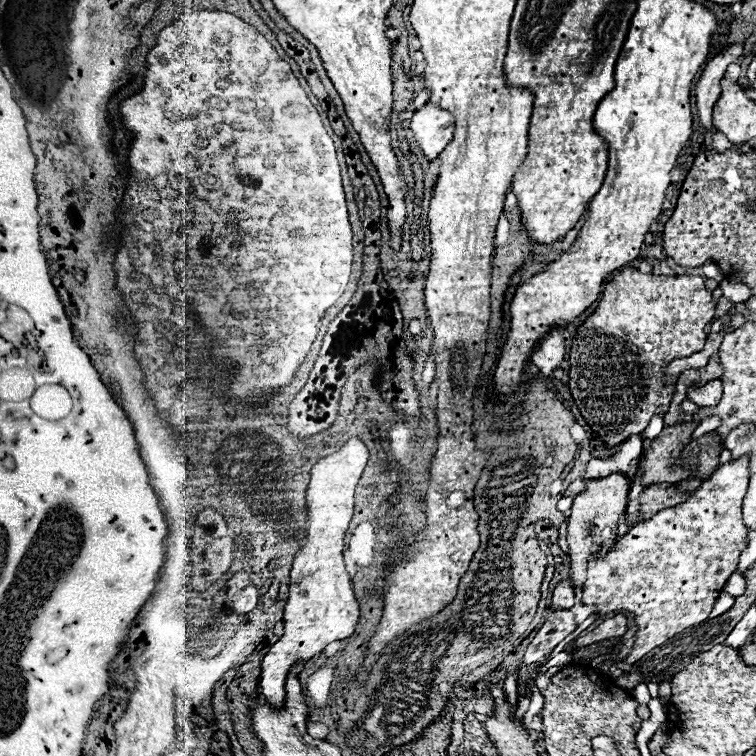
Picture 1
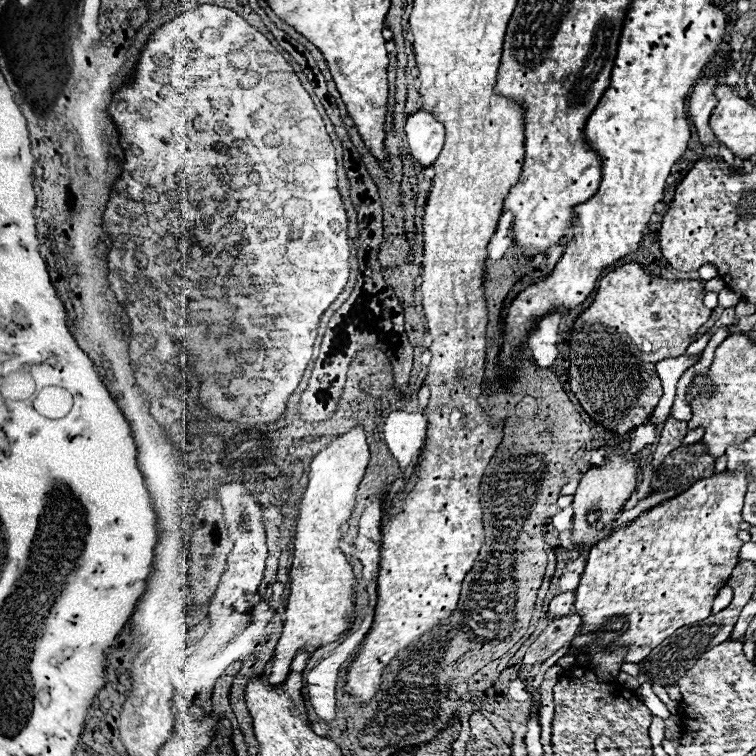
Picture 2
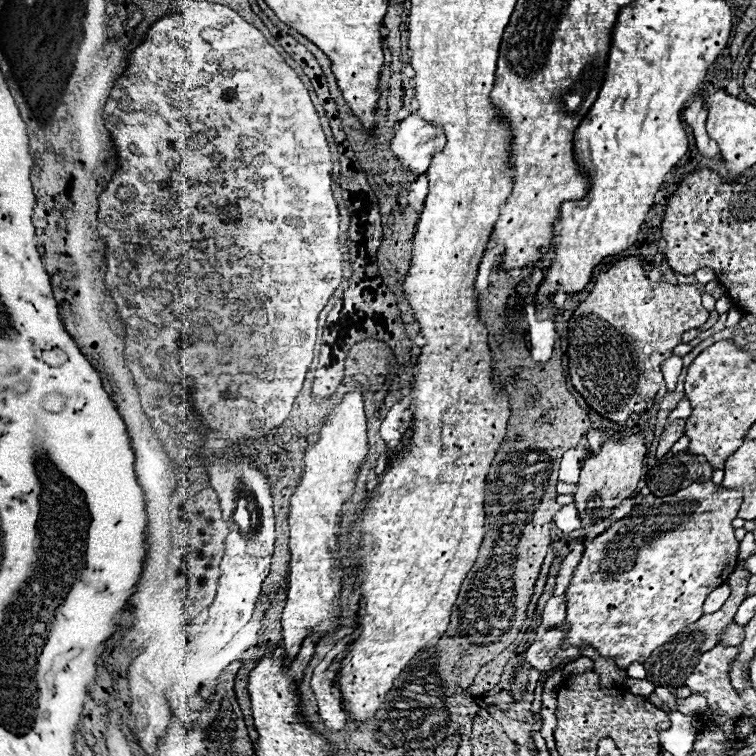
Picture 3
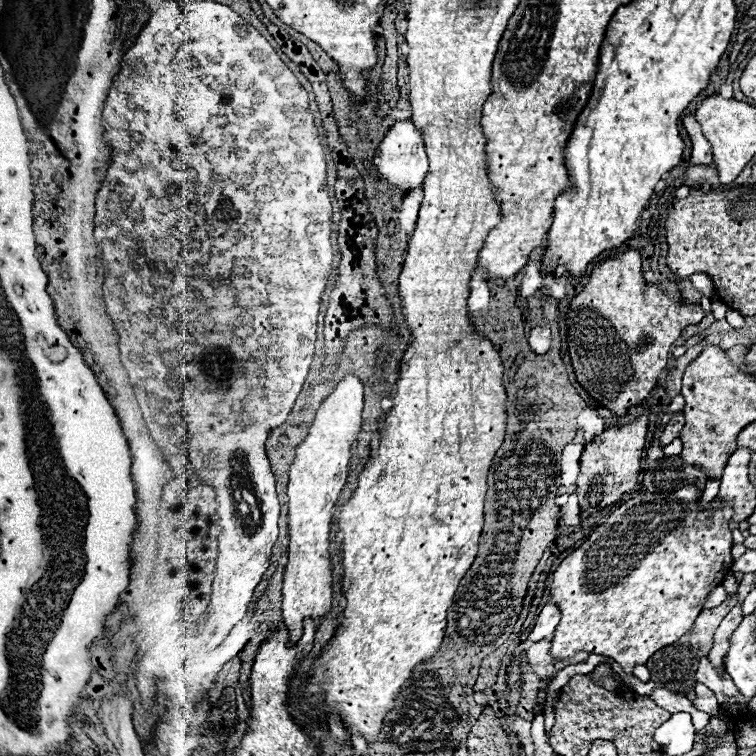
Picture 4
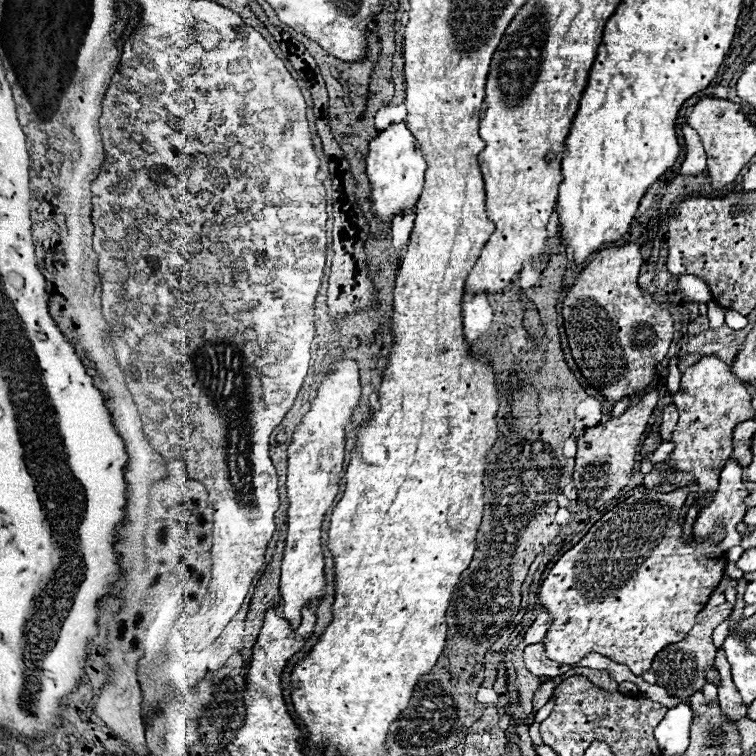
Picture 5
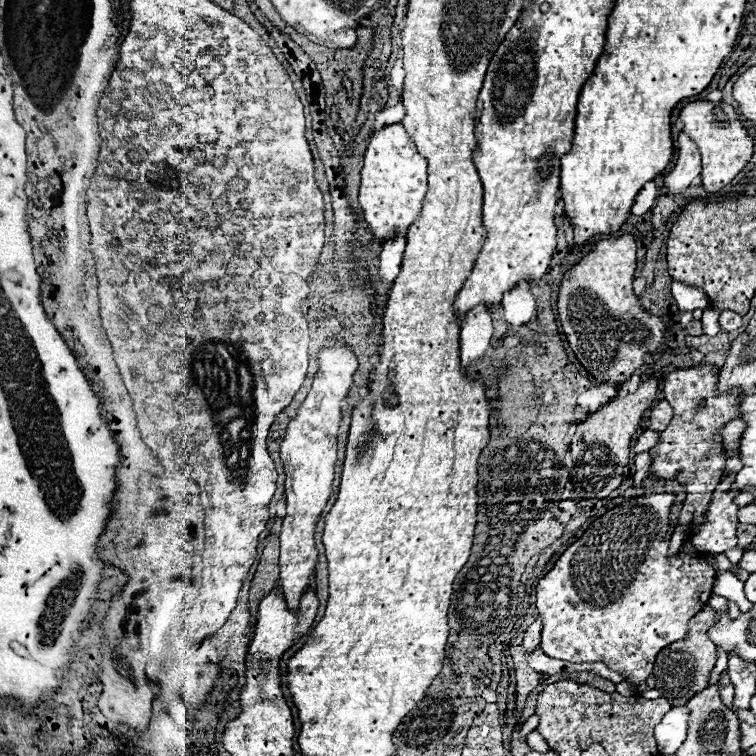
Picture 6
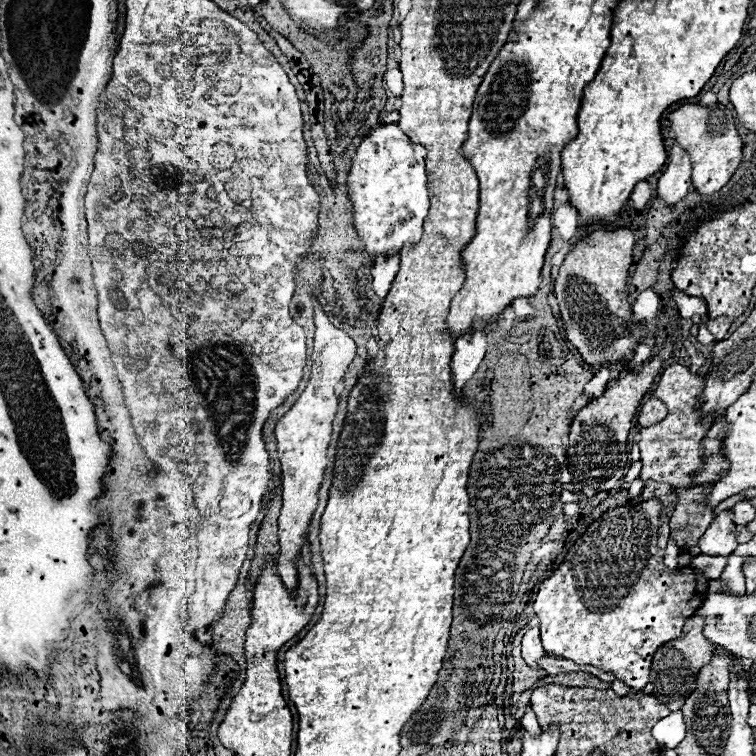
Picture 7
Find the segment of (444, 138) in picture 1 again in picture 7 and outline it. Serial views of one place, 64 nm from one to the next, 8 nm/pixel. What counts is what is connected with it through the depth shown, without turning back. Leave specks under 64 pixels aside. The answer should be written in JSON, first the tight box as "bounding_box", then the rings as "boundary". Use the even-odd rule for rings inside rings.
{"bounding_box":[346,124,428,262],"boundary":[[[382,124],[372,130],[352,156],[350,172],[346,174],[352,224],[364,244],[364,254],[368,254],[372,262],[380,256],[400,254],[422,236],[422,224],[428,214],[424,156],[426,150],[412,142],[396,124]]]}

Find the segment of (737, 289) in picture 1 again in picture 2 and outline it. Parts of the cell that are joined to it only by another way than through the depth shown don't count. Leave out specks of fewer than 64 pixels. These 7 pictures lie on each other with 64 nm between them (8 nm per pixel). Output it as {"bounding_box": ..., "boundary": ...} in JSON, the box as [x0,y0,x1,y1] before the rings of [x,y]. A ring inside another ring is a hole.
{"bounding_box":[718,288,742,308],"boundary":[[[724,288],[724,290],[718,294],[718,306],[722,306],[722,308],[732,308],[732,306],[736,306],[740,300],[742,300],[740,294],[732,292],[730,288]]]}

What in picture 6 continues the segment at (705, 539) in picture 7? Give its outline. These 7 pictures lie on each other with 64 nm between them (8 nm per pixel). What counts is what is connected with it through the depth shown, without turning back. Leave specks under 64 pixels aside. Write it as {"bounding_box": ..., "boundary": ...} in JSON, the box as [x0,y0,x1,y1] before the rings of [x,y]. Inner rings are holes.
{"bounding_box":[692,474,738,554],"boundary":[[[734,474],[722,478],[720,488],[716,490],[714,500],[710,504],[706,524],[692,538],[692,544],[698,548],[698,552],[724,554],[726,550],[738,546],[738,538],[736,538],[738,506],[732,502],[738,490],[730,492],[732,480],[734,480]]]}

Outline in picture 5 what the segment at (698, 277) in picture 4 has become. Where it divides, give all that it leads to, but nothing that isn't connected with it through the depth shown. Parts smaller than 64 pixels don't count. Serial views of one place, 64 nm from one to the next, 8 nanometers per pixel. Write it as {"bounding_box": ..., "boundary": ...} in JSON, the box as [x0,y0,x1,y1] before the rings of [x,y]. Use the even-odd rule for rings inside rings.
{"bounding_box":[676,276,712,304],"boundary":[[[680,276],[676,280],[678,292],[682,294],[684,302],[696,302],[696,304],[708,304],[712,300],[710,288],[704,280],[696,278],[696,276]]]}

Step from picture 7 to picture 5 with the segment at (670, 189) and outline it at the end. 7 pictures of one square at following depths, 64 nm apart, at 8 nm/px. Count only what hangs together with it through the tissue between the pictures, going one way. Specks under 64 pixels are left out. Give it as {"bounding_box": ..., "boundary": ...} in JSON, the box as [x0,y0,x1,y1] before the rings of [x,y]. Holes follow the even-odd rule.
{"bounding_box":[678,124,706,178],"boundary":[[[688,124],[682,126],[682,138],[684,138],[684,146],[686,146],[686,156],[682,160],[678,176],[692,178],[706,170],[706,152],[702,148],[698,134]]]}

